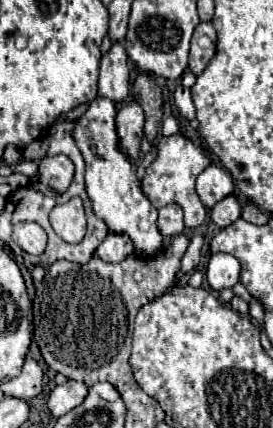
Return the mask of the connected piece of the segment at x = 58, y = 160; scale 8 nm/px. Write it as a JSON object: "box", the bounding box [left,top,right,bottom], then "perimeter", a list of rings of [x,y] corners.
{"box":[31,155,75,193],"perimeter":[[[55,155],[55,157],[45,157],[39,163],[39,179],[31,181],[41,181],[43,185],[65,193],[67,187],[73,181],[73,173],[75,173],[75,165],[67,155]]]}

